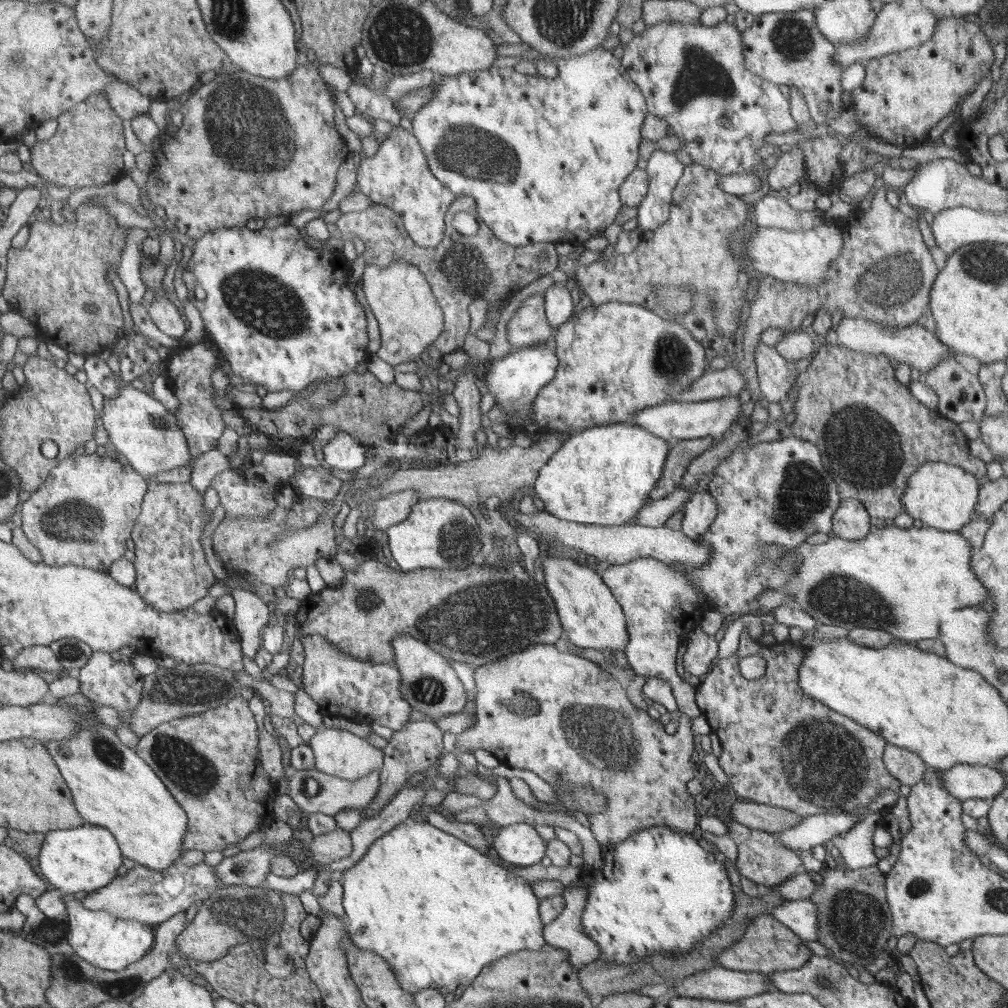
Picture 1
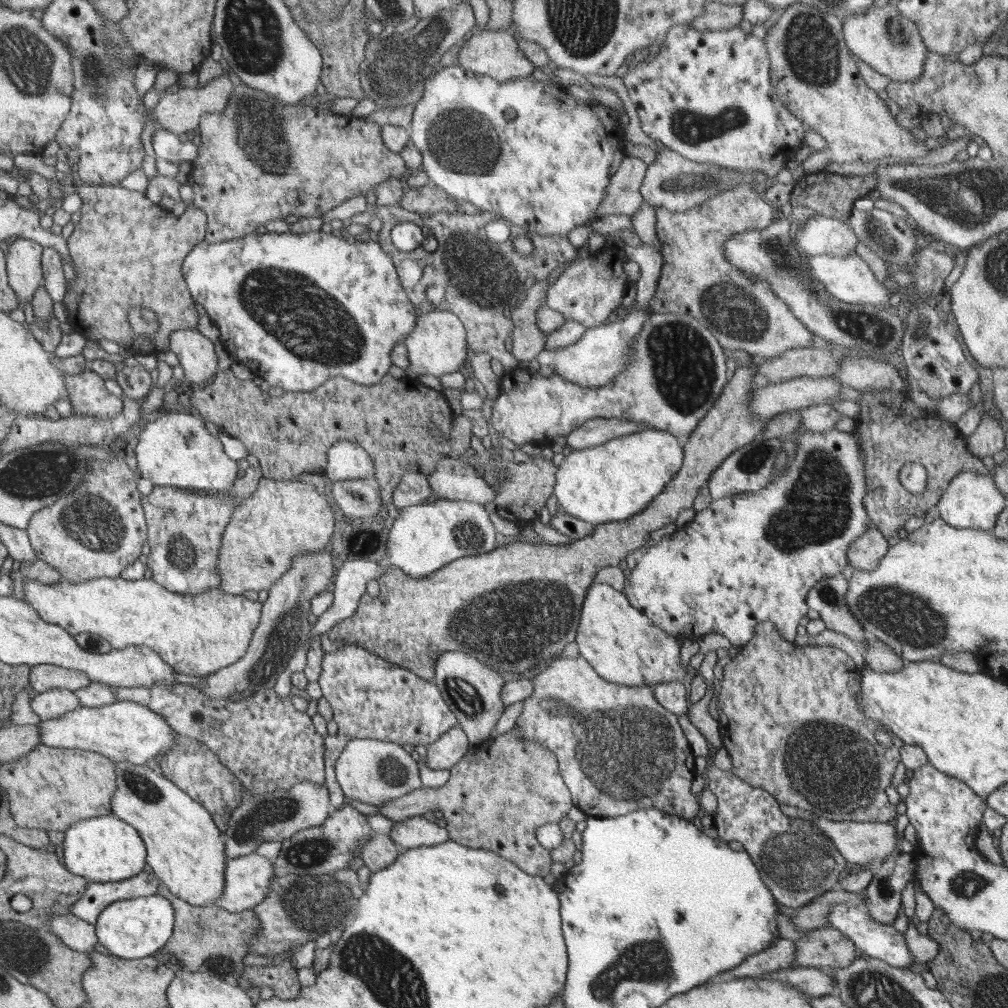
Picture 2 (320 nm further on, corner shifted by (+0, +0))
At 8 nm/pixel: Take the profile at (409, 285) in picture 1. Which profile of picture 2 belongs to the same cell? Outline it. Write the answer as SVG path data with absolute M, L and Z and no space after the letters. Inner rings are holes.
M426 306L417 316L417 327L404 340L408 352L410 367L408 377L417 378L419 375L432 375L440 379L446 374L459 372L468 356L468 330L460 318L446 310Z

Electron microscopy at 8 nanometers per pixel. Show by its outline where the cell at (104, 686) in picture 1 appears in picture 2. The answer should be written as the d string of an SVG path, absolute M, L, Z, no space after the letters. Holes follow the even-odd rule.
M184 683L171 686L154 685L152 688L133 686L132 688L113 688L117 701L128 701L143 704L154 712L161 714L178 735L194 737L202 744L208 745L219 757L222 764L242 781L244 788L254 795L292 789L295 784L311 782L324 784L325 748L324 738L316 732L310 716L294 710L291 696L280 697L274 690L259 688L251 696L234 698L209 697L198 688Z

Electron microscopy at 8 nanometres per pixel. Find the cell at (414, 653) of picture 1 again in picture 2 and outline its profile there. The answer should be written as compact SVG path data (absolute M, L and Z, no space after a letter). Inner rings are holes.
M444 652L437 660L435 678L433 680L441 689L444 699L457 713L459 724L468 734L472 746L479 746L489 739L491 732L497 725L505 711L505 704L501 699L505 679L498 671L481 660L474 660L474 656L460 654L460 652Z

